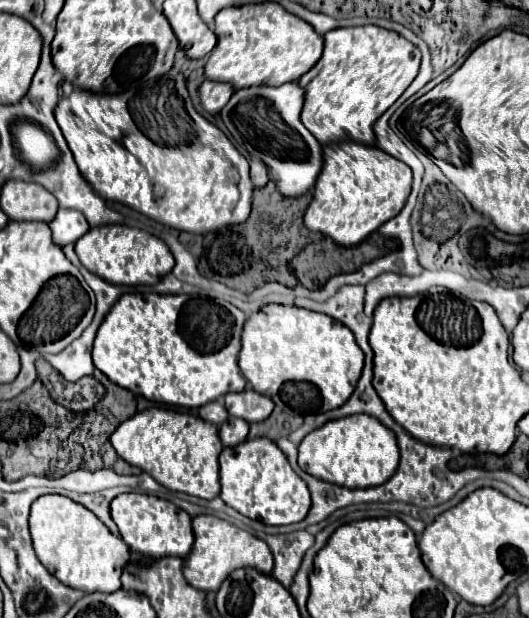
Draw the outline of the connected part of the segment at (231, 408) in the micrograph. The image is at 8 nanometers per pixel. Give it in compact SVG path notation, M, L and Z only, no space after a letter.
M241 391L241 393L227 393L225 407L231 413L231 417L257 423L257 421L265 421L271 415L273 401L257 391Z

